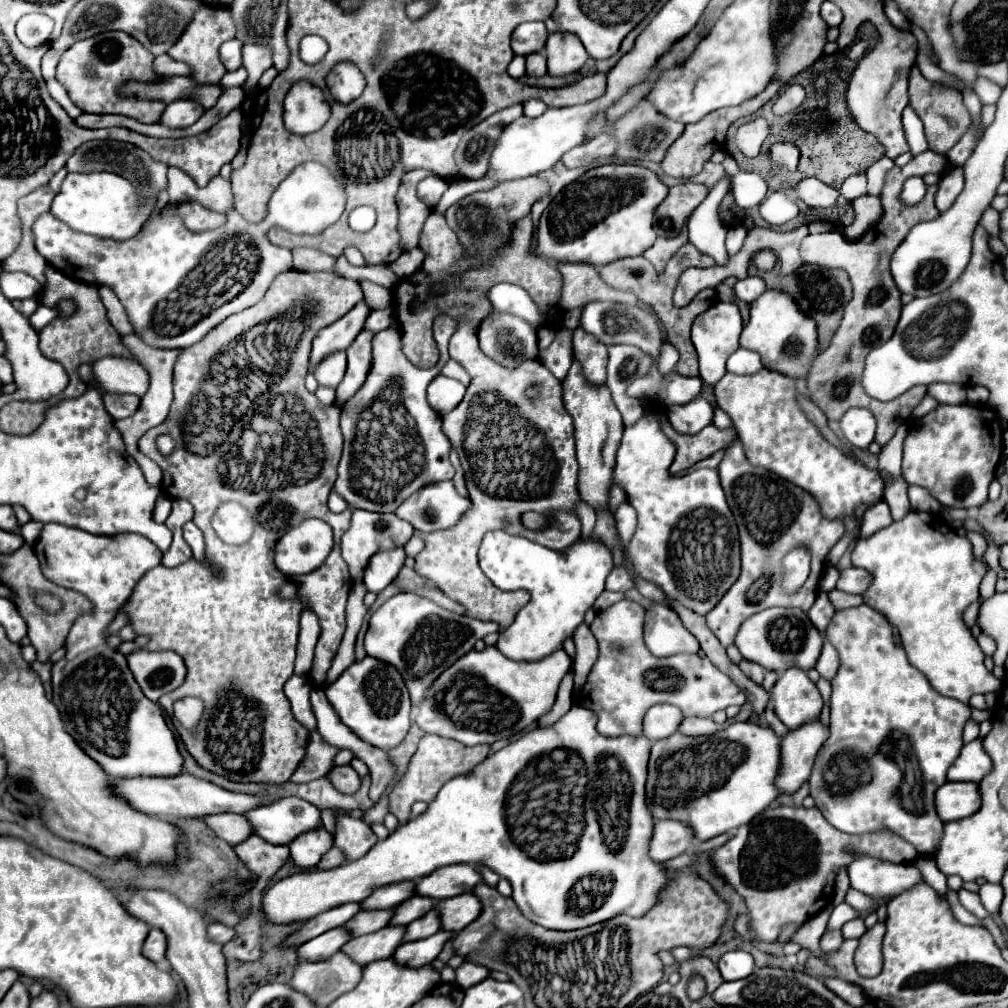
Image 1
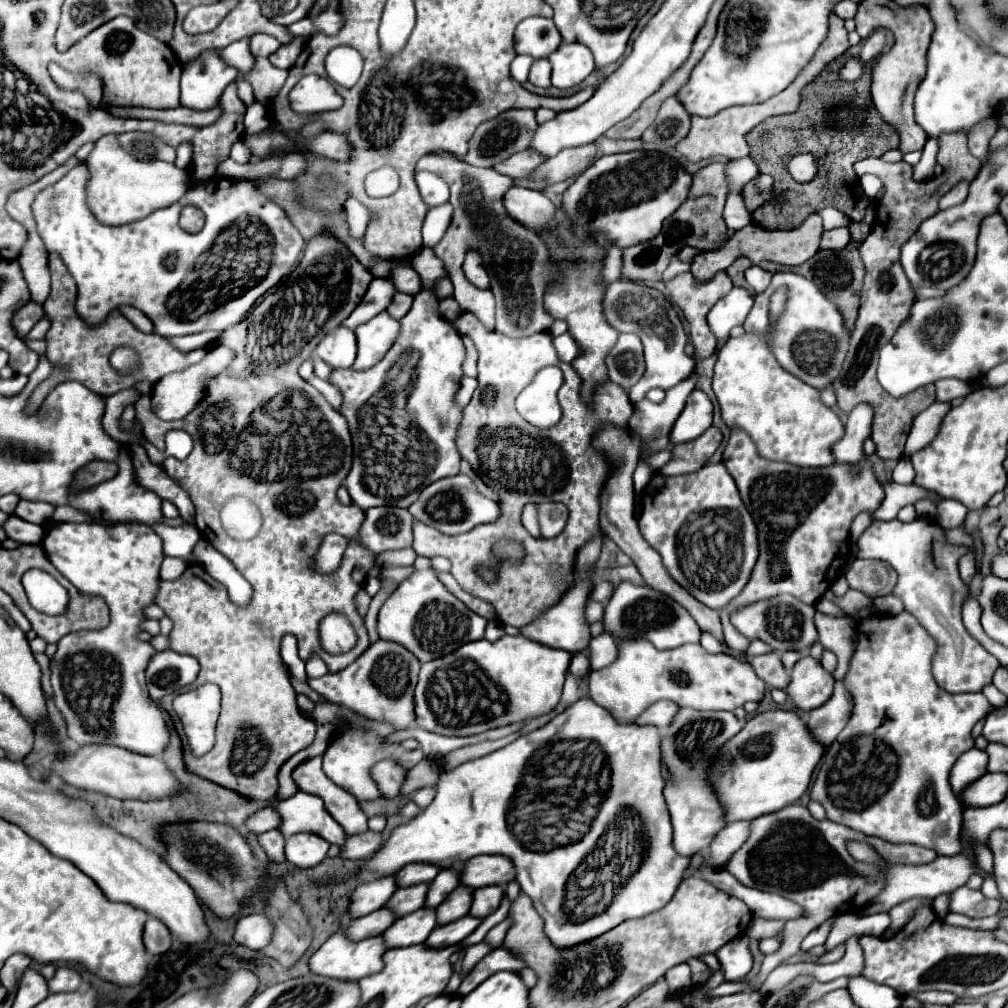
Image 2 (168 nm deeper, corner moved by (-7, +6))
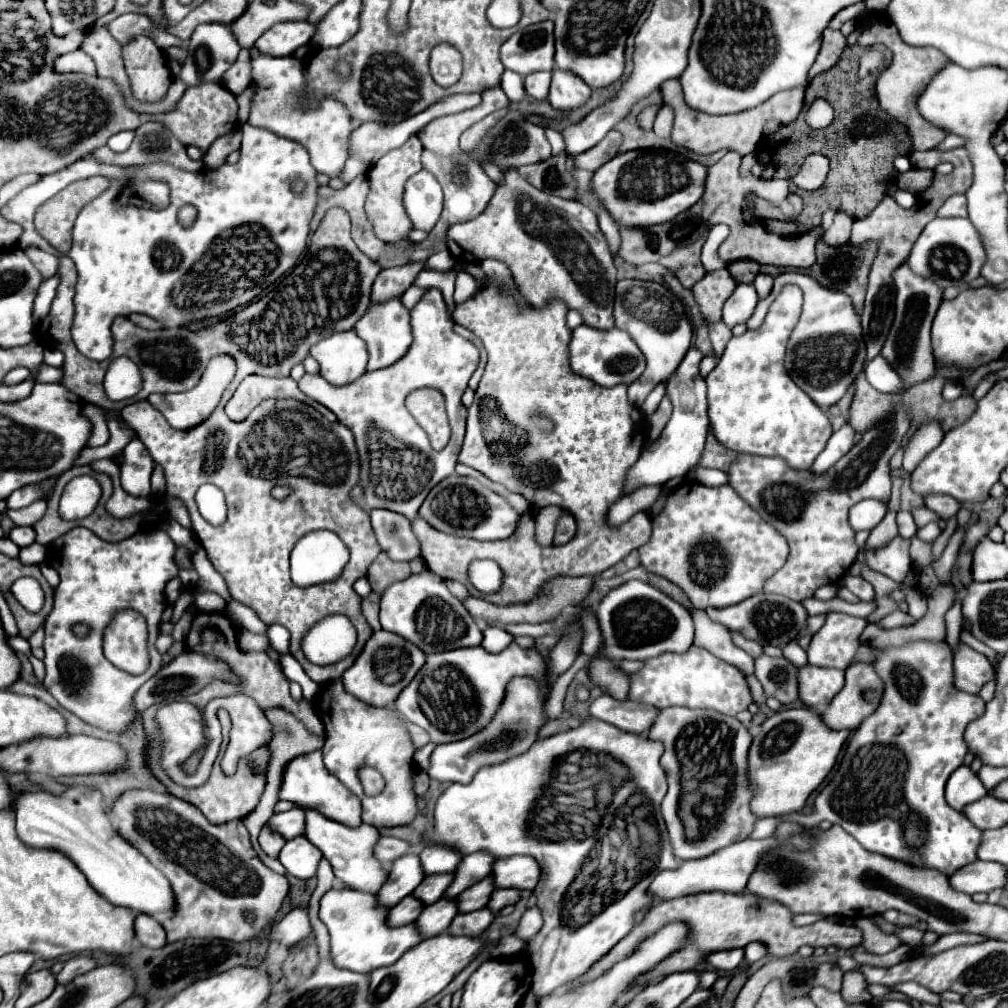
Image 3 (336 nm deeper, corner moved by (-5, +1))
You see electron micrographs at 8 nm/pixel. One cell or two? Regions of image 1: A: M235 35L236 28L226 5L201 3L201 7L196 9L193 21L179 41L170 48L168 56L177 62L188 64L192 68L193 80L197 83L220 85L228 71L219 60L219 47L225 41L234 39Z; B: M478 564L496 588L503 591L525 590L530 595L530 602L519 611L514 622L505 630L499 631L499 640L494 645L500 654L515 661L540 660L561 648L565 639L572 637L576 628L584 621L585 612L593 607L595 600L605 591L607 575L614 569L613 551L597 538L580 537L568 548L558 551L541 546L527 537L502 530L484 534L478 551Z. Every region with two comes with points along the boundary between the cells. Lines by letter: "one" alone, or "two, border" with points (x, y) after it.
A: one
B: one

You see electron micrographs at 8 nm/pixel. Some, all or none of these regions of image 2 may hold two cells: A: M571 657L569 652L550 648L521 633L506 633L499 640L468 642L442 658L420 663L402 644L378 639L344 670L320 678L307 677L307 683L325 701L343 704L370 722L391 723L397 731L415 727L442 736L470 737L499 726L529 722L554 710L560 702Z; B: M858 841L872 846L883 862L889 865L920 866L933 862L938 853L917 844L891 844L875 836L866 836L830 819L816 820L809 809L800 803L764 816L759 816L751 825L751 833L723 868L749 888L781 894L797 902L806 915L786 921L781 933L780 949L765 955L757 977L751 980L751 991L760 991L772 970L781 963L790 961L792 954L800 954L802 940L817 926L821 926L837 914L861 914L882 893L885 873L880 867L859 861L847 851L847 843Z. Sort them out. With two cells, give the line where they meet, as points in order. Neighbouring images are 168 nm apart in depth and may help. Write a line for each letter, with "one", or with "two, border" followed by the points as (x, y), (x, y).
A: two, border (423, 663), (419, 669), (413, 692), (414, 726)
B: one

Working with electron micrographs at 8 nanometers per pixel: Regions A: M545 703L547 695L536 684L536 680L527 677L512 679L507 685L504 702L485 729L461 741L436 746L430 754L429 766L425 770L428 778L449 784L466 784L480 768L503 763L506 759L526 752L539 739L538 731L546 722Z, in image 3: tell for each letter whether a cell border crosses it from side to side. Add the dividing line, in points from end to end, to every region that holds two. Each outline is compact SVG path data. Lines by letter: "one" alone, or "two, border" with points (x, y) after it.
A: one

